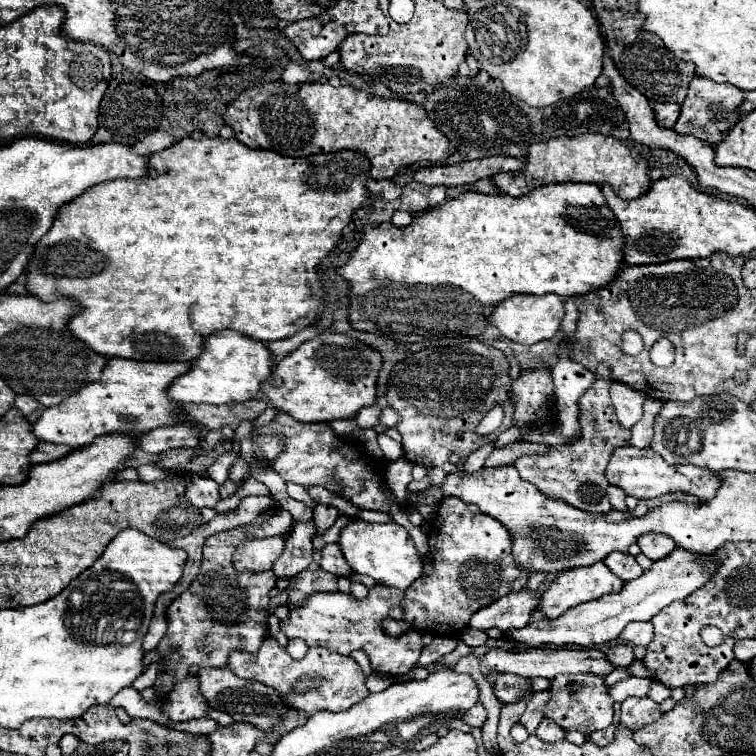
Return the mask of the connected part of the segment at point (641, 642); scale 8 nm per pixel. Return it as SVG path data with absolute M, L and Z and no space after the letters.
M631 622L621 632L621 638L633 646L647 646L653 638L653 624L651 622Z

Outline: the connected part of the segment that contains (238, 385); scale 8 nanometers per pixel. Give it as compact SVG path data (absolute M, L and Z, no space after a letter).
M219 330L203 342L199 358L187 374L181 374L167 388L167 396L177 402L205 402L205 404L227 404L245 402L259 398L261 382L271 380L271 356L263 342L247 338L233 330Z

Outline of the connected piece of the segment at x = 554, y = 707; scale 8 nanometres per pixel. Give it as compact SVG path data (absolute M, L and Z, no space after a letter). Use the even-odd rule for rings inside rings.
M559 674L551 680L551 700L545 706L545 716L555 720L565 730L579 730L589 736L595 730L607 728L613 722L613 700L607 692L603 676L597 674Z

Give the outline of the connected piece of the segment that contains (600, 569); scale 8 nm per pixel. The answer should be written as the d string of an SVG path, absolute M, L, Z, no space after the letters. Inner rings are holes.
M597 562L595 566L565 570L545 588L539 600L539 610L547 620L559 618L571 606L617 592L621 586L623 580L617 578L603 562Z

